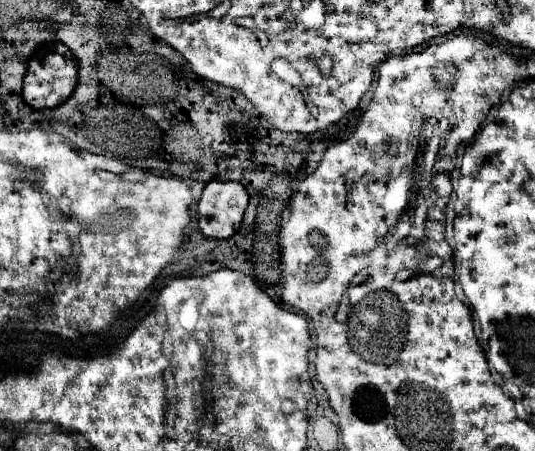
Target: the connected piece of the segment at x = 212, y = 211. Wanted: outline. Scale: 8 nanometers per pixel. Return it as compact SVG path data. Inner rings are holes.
M210 181L206 183L198 201L198 229L210 239L232 237L248 205L246 189L236 181Z

